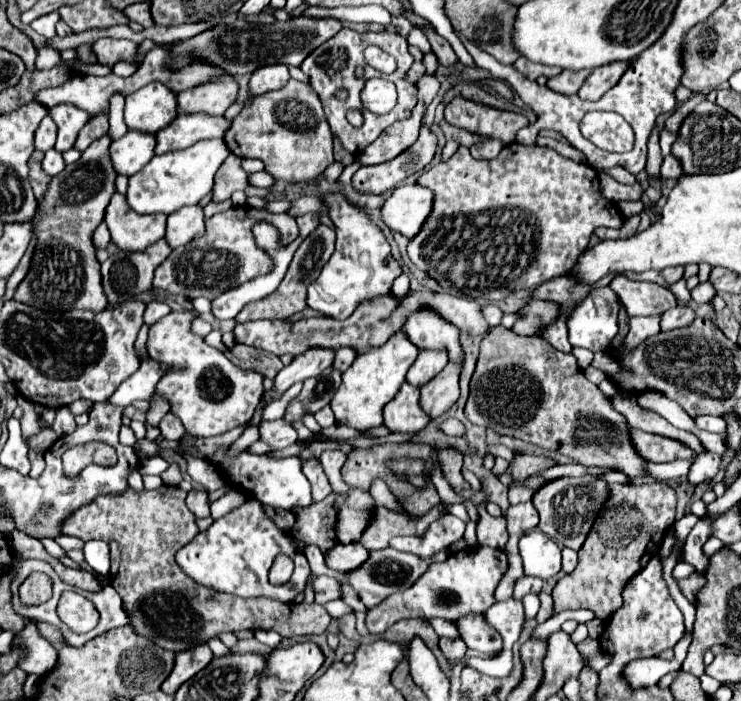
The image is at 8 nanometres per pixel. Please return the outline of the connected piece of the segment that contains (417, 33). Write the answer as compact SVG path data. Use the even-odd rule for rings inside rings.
M412 28L407 36L407 42L409 45L418 47L424 55L432 51L427 36L419 28Z

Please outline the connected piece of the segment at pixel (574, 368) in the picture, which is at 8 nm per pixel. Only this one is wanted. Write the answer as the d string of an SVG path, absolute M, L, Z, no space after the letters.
M503 326L489 330L481 342L477 368L471 378L471 394L465 404L465 416L469 422L491 428L501 436L513 436L547 450L557 450L583 466L613 466L627 476L645 476L643 466L647 462L637 458L637 454L633 454L633 446L629 446L629 428L625 416L621 416L611 406L611 400L605 398L605 394L583 376L583 370L577 366L573 354L555 350L539 336L517 336Z

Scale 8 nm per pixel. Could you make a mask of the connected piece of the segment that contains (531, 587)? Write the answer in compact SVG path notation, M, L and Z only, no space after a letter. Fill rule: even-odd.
M521 576L514 585L513 597L518 600L522 600L525 594L529 594L529 592L537 592L539 594L539 590L541 590L541 580L539 578L529 578L529 576Z

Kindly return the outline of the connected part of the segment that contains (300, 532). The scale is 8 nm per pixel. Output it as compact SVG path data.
M329 494L323 502L317 502L305 510L295 512L295 538L305 544L317 544L323 554L327 554L335 544L335 524L339 510L339 494Z

